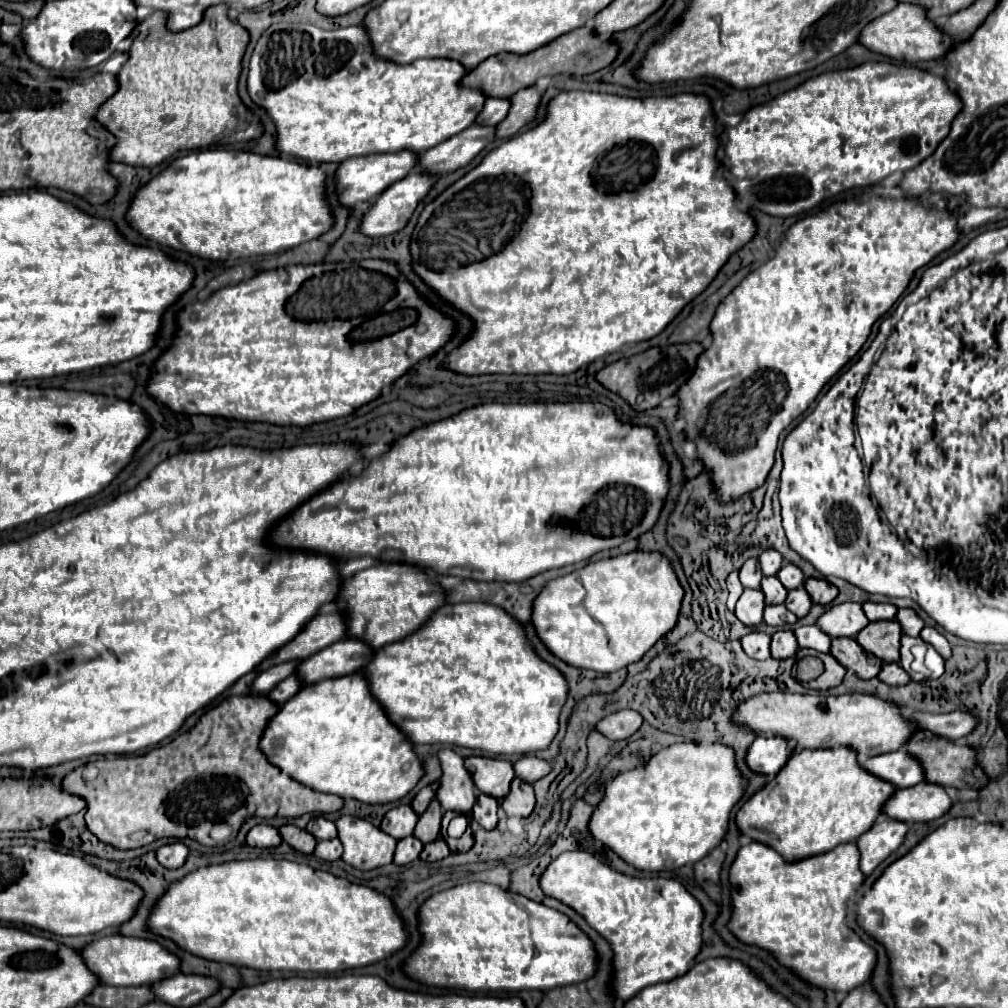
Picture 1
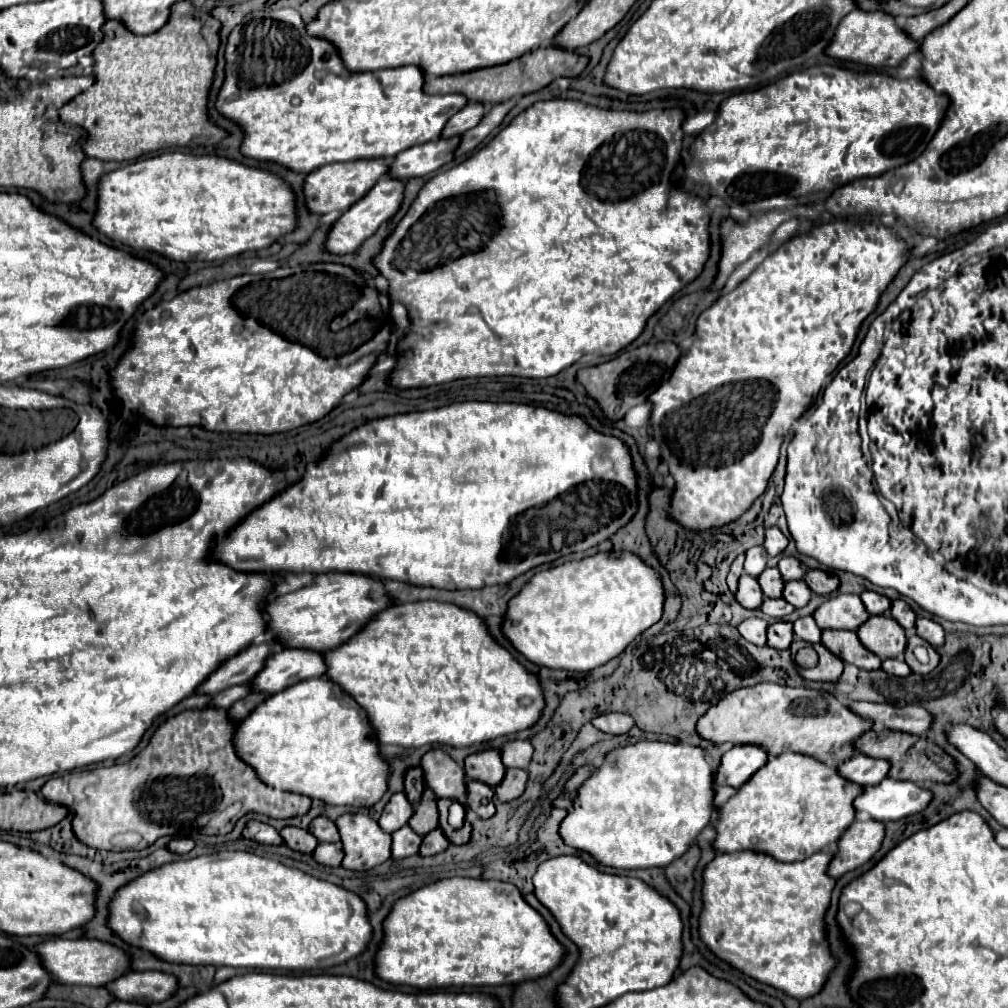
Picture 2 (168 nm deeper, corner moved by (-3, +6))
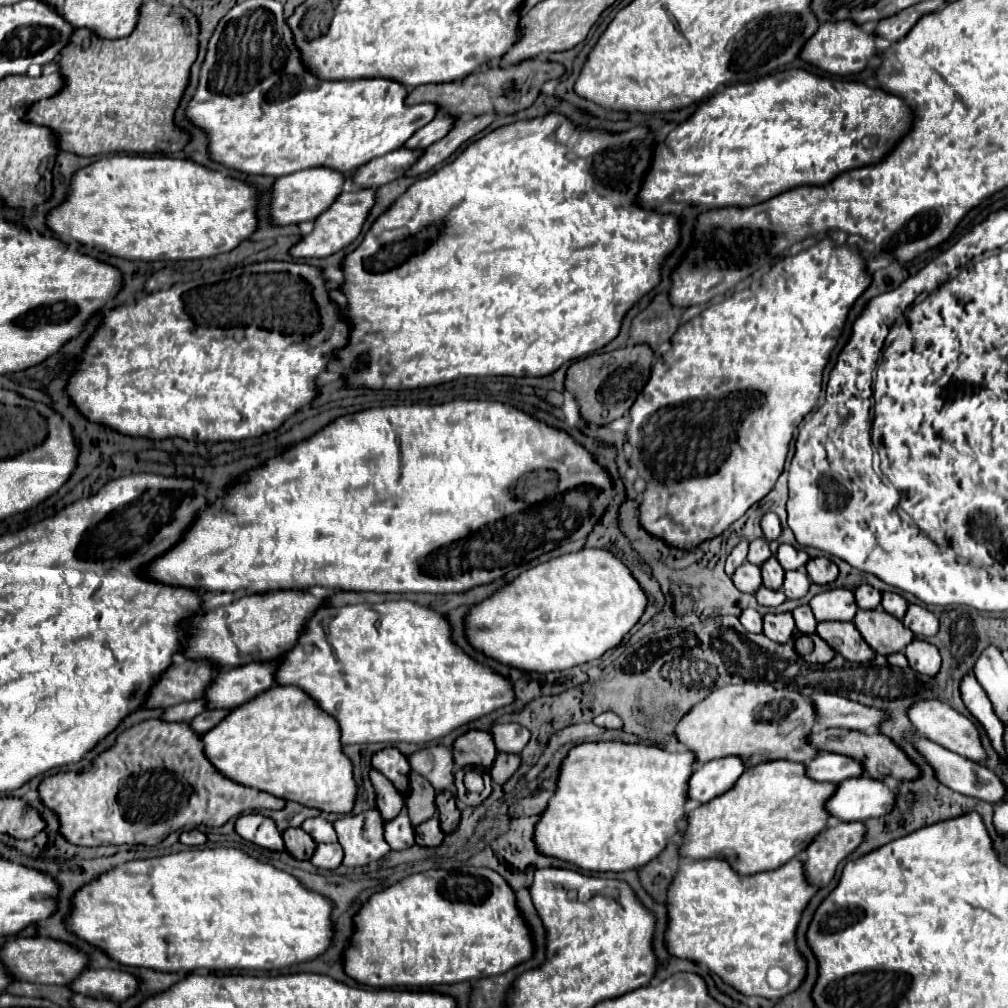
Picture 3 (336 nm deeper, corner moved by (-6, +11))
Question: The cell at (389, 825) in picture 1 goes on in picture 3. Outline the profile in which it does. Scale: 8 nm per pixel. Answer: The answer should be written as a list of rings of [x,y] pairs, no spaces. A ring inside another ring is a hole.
[[[378,770],[370,772],[370,780],[376,788],[376,804],[382,820],[388,822],[396,818],[404,810],[404,796],[400,794],[400,790],[396,790],[396,786],[392,786],[392,782],[388,782],[388,778],[384,778]]]

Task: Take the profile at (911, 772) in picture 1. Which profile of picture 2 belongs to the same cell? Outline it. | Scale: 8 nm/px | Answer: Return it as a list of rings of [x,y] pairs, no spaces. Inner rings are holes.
[[[853,755],[849,761],[837,767],[839,775],[857,785],[877,785],[885,779],[885,771],[889,771],[889,763],[883,759],[869,759],[867,755]]]

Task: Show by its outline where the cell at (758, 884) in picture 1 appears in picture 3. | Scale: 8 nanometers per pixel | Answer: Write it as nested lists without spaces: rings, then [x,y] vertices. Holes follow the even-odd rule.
[[[718,858],[680,864],[668,888],[668,950],[678,958],[704,962],[726,984],[732,984],[746,996],[780,1000],[806,978],[808,964],[798,952],[796,928],[818,890],[808,880],[800,858],[776,870],[750,876],[738,874],[730,862]]]

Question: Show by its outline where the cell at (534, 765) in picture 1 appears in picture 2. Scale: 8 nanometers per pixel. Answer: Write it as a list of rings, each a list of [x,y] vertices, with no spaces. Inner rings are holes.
[[[515,739],[515,741],[507,741],[503,747],[501,747],[501,759],[505,763],[505,767],[519,767],[519,769],[525,769],[529,759],[531,759],[531,753],[533,753],[533,747],[531,743],[525,739]]]

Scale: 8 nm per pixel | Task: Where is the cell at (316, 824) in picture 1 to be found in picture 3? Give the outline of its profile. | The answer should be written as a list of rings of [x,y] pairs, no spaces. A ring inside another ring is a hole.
[[[308,818],[304,824],[302,824],[304,832],[308,832],[316,842],[336,842],[336,832],[334,832],[334,826],[326,820],[326,818]]]

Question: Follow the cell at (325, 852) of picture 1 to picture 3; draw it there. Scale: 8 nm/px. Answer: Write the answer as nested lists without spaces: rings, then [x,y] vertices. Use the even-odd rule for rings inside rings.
[[[338,842],[336,844],[318,844],[310,862],[318,868],[338,868],[342,862],[342,856],[344,856],[344,850]]]

